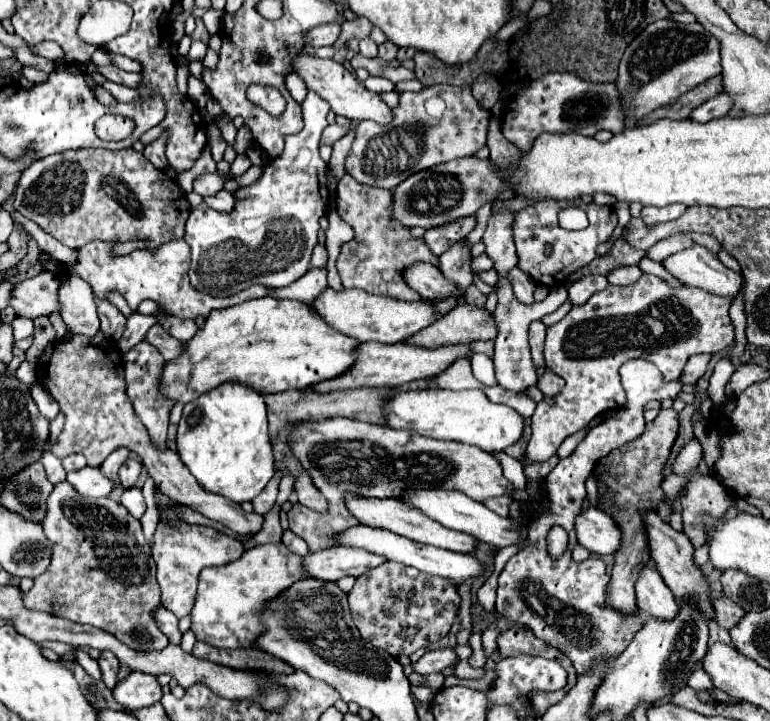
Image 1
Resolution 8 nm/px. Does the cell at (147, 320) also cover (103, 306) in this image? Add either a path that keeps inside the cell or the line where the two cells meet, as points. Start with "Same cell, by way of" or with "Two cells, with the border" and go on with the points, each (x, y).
Two cells, with the border (115, 342), (118, 341), (118, 339), (120, 339), (120, 337), (122, 337), (122, 335), (124, 334), (124, 329), (127, 325), (127, 318)

